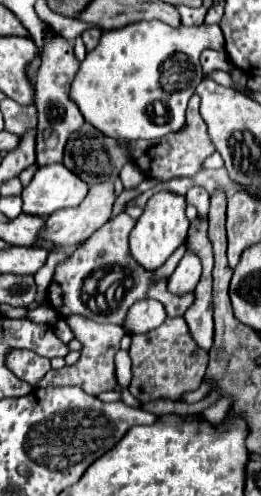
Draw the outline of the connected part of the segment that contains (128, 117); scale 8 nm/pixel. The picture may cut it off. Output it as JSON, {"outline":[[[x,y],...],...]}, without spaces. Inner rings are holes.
{"outline":[[[160,20],[136,22],[118,30],[102,32],[98,46],[86,54],[82,68],[72,84],[70,96],[78,104],[86,122],[112,138],[138,140],[138,138],[162,138],[168,132],[176,132],[184,126],[184,112],[198,82],[204,78],[200,66],[200,52],[204,48],[224,49],[225,40],[218,24],[214,26],[168,26]]]}

